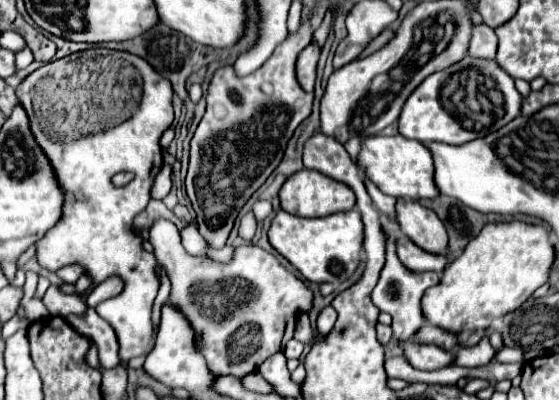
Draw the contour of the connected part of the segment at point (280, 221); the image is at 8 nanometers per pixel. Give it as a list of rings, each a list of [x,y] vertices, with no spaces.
[[[279,211],[273,217],[269,229],[271,245],[291,261],[293,267],[301,271],[301,275],[313,283],[335,283],[349,279],[359,263],[363,251],[363,223],[359,219],[359,211],[343,211],[321,219],[303,219],[291,213]]]

